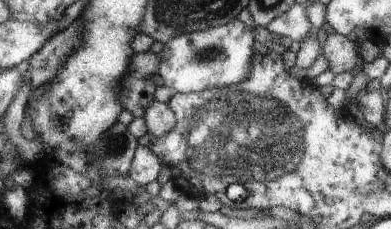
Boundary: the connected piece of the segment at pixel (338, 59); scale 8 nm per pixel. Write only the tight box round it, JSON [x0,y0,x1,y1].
[321,30,360,74]

